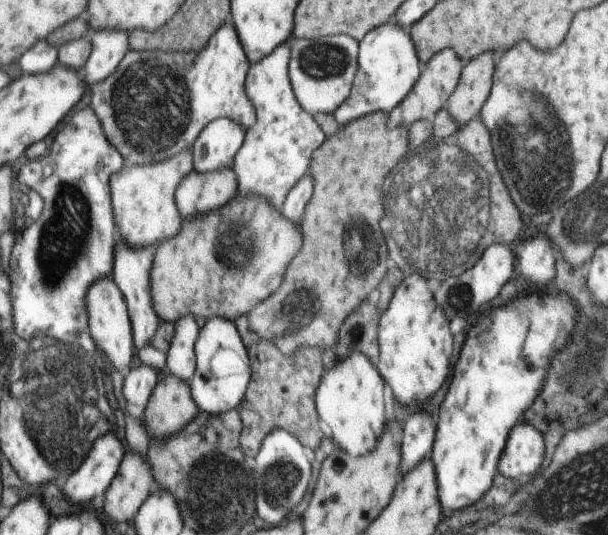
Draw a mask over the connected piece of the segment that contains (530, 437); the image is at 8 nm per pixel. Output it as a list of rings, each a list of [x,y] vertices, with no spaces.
[[[522,420],[510,432],[499,470],[506,478],[532,476],[546,462],[543,435],[532,424]]]

